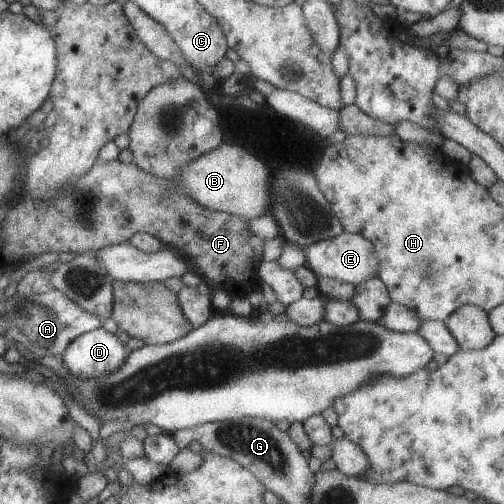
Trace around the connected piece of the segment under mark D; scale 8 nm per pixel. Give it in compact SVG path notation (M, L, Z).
M100 326L70 342L62 358L64 367L74 378L88 380L118 370L128 351L127 345L122 344L116 334Z

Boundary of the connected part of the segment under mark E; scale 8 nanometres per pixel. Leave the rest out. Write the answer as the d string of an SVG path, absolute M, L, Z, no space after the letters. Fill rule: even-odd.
M343 231L342 234L334 238L324 239L315 242L310 246L302 247L302 252L306 254L307 266L315 272L317 277L334 278L340 281L352 283L355 286L378 277L380 260L376 250L367 238L362 238L362 234Z

